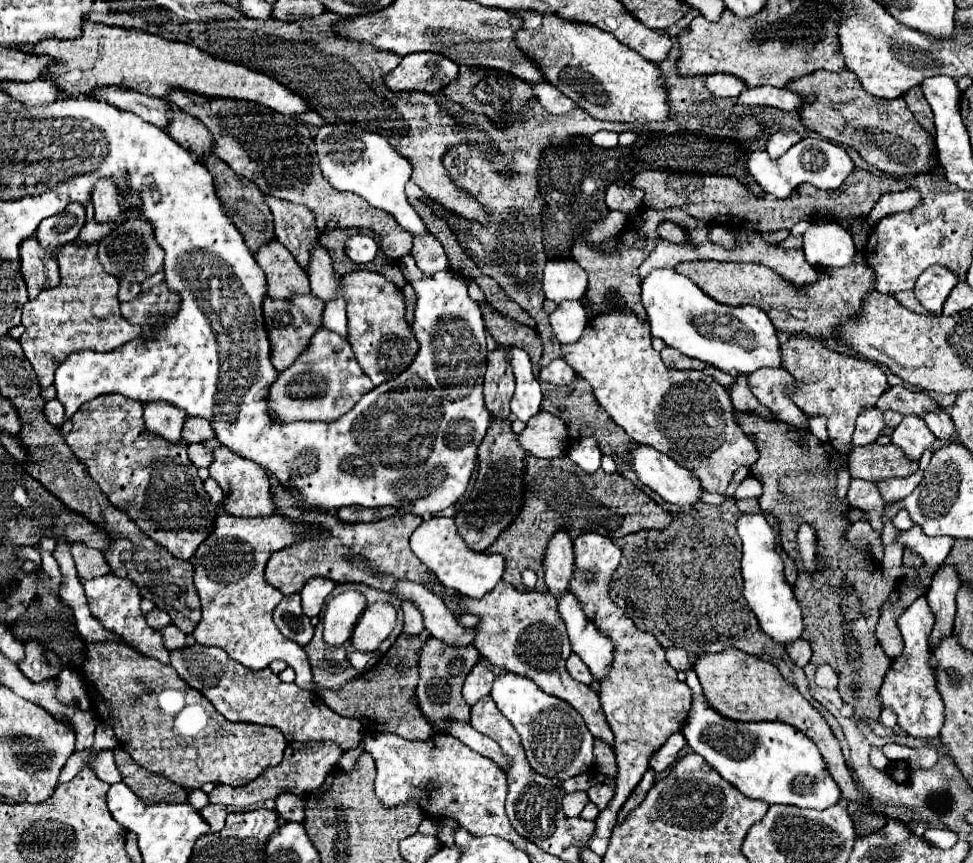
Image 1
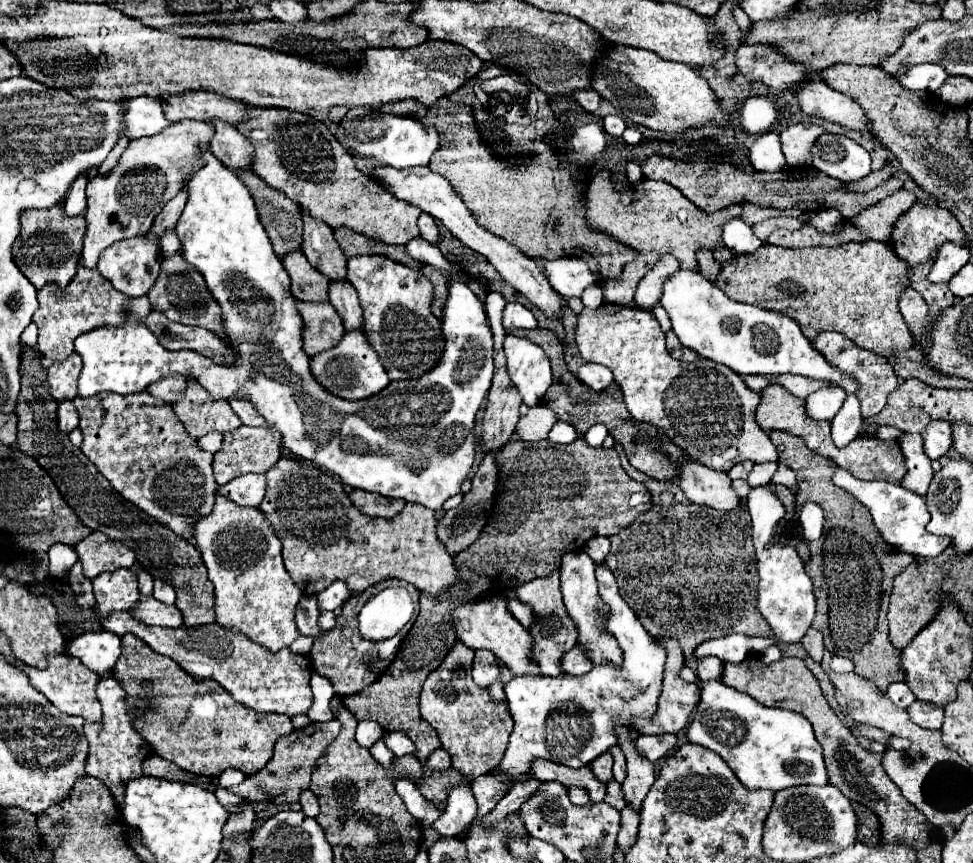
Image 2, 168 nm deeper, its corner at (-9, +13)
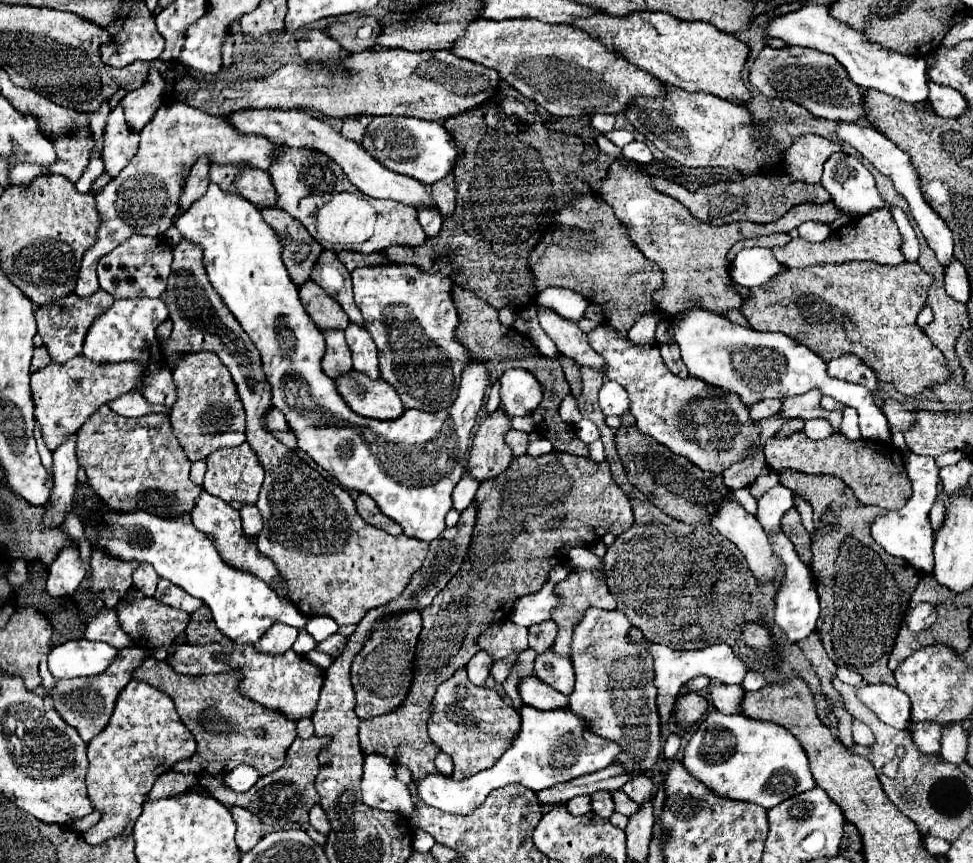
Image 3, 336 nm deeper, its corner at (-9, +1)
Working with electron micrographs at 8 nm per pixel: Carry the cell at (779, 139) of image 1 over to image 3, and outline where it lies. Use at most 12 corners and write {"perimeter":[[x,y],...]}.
{"perimeter":[[806,134],[784,154],[790,178],[816,184],[842,146]]}

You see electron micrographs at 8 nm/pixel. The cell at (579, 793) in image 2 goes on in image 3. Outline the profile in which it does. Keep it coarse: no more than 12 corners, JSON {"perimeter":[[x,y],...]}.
{"perimeter":[[574,796],[566,808],[574,816],[592,810],[590,796]]}

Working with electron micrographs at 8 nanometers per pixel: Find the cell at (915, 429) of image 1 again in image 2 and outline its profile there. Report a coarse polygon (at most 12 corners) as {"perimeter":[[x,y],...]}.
{"perimeter":[[934,420],[922,430],[924,454],[936,460],[952,446],[950,422]]}

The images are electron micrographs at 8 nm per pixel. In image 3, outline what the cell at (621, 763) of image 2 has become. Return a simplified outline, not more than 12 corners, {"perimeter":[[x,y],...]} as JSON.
{"perimeter":[[650,778],[626,782],[622,790],[638,804],[650,802]]}

